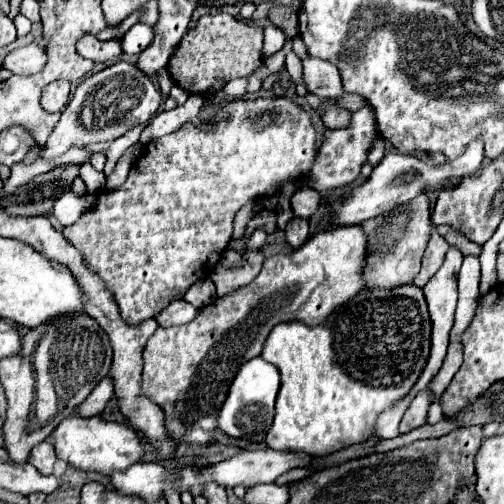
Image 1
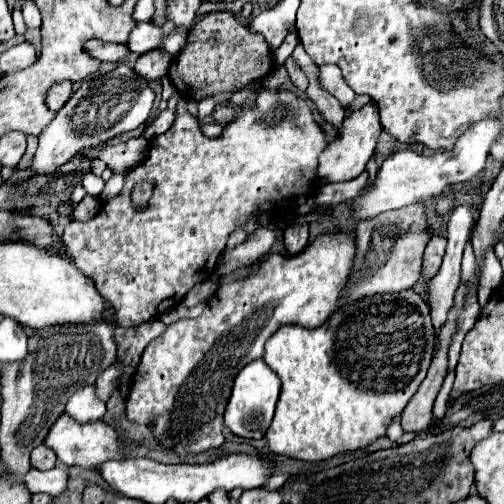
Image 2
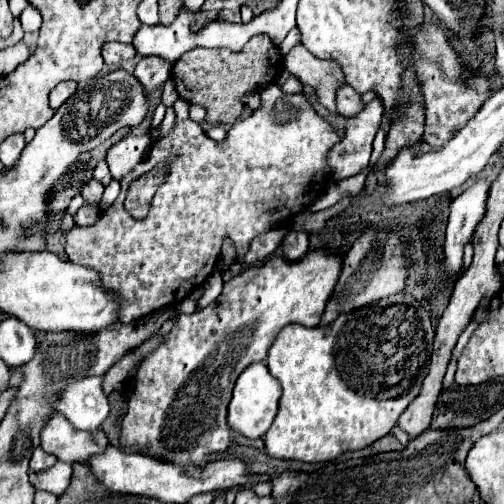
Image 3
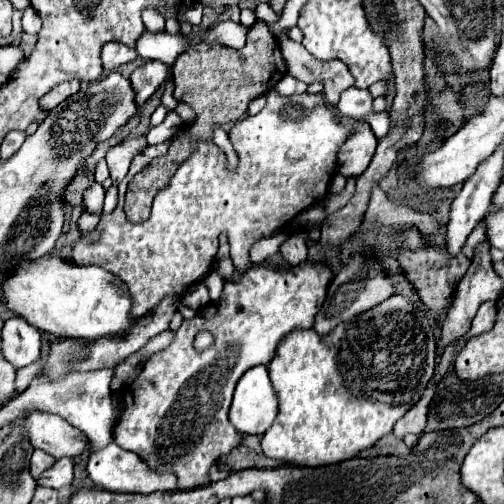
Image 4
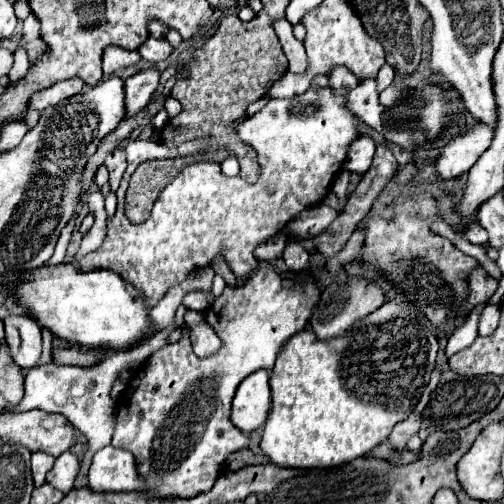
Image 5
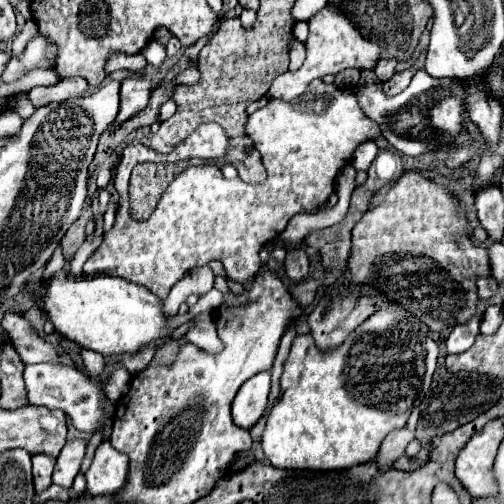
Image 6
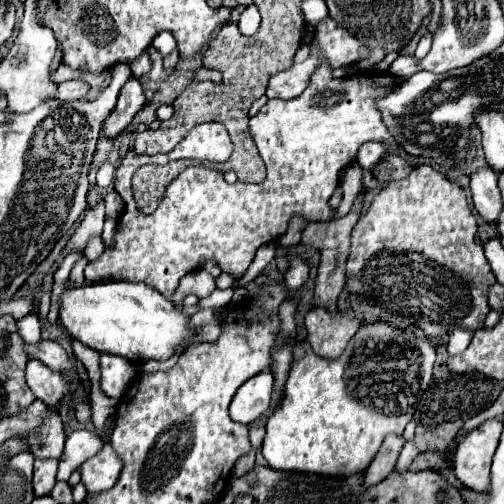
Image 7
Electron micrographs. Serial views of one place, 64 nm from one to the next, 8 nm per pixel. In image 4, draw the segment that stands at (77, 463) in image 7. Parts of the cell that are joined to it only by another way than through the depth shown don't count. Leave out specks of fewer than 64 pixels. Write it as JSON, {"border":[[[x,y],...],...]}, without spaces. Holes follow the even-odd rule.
{"border":[[[62,458],[62,460],[56,460],[56,464],[52,468],[44,470],[36,482],[38,482],[38,486],[62,490],[72,484],[72,472],[74,472],[74,462],[70,458]]]}

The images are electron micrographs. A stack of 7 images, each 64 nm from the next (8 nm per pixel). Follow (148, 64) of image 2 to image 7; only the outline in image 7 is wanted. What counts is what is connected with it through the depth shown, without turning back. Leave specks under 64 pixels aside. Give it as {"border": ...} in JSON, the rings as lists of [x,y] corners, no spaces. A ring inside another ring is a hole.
{"border":[[[130,78],[118,96],[118,104],[112,112],[112,116],[108,116],[108,120],[104,122],[104,134],[108,138],[116,138],[134,118],[134,114],[146,104],[146,94],[144,88],[140,84],[140,80]]]}

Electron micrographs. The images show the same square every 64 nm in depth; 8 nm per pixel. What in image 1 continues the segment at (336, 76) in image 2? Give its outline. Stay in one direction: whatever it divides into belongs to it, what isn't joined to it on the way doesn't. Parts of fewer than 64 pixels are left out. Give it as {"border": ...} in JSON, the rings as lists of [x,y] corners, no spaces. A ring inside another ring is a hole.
{"border":[[[310,54],[302,58],[302,80],[304,80],[306,92],[316,94],[320,98],[338,98],[344,94],[338,68]]]}

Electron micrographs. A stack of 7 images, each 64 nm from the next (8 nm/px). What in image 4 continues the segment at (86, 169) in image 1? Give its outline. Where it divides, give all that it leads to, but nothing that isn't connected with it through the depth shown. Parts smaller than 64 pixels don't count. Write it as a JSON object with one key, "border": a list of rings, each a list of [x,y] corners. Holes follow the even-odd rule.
{"border":[[[94,182],[94,184],[84,192],[84,206],[86,206],[88,212],[98,212],[98,214],[102,214],[102,202],[104,202],[104,188]]]}

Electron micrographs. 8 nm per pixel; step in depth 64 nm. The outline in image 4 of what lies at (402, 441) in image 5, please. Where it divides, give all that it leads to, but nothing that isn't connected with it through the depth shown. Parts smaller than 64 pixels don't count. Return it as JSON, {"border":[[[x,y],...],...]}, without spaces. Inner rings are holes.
{"border":[[[438,382],[428,384],[422,398],[394,424],[394,434],[398,438],[404,438],[406,434],[414,434],[414,432],[424,432],[426,420],[428,420],[428,406],[436,394],[436,386]]]}

